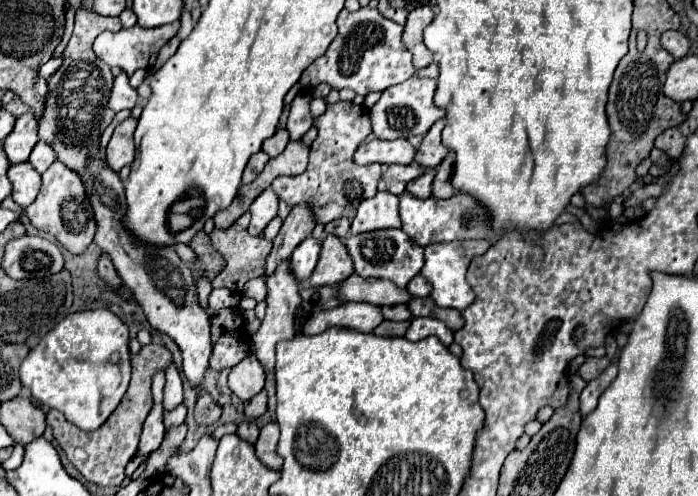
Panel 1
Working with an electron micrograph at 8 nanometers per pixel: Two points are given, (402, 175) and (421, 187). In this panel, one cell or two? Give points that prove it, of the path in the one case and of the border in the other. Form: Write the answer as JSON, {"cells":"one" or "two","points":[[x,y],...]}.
{"cells":"two","points":[[405,191],[408,182],[411,182],[412,180],[415,180],[416,178],[422,176],[422,174],[424,174],[424,172],[426,172],[427,169]]}

